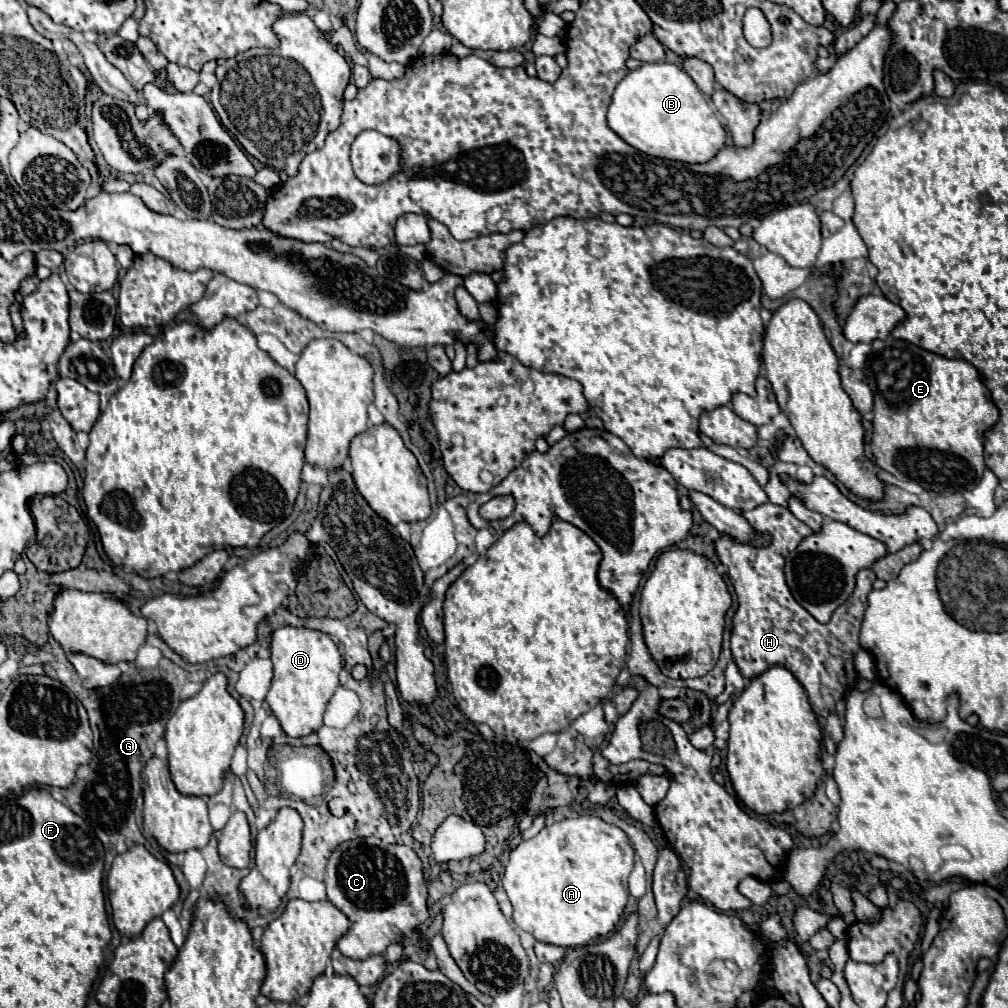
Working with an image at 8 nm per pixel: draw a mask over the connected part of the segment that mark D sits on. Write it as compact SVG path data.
M281 626L273 632L271 660L275 674L267 694L267 704L279 718L281 728L291 738L301 738L317 732L323 726L325 706L339 686L343 658L337 650L337 644L321 630Z

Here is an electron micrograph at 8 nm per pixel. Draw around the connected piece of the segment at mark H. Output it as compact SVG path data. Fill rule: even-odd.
M765 502L749 512L743 512L743 516L749 520L749 524L755 530L769 532L773 536L773 540L771 540L771 546L767 546L767 548L739 544L729 536L721 536L715 540L715 550L721 558L721 562L725 566L729 566L727 574L733 580L733 588L735 588L737 602L739 602L739 608L733 616L733 634L731 634L731 652L733 652L735 664L739 666L741 674L747 680L753 676L759 676L761 672L765 672L769 666L775 666L775 664L789 668L795 674L795 678L803 684L813 710L817 714L827 712L827 704L835 704L837 700L841 700L847 694L849 688L853 688L855 674L857 674L853 668L853 654L861 648L859 646L859 628L861 628L865 608L867 608L867 596L873 590L875 576L871 570L863 570L857 576L857 586L855 586L855 592L851 594L851 598L833 612L829 624L819 624L803 606L799 606L795 602L795 598L791 596L791 592L785 584L785 574L783 574L783 564L785 564L787 552L793 550L805 536L813 534L813 530L809 526L805 526L803 522L799 522L787 508L775 506L771 502Z

